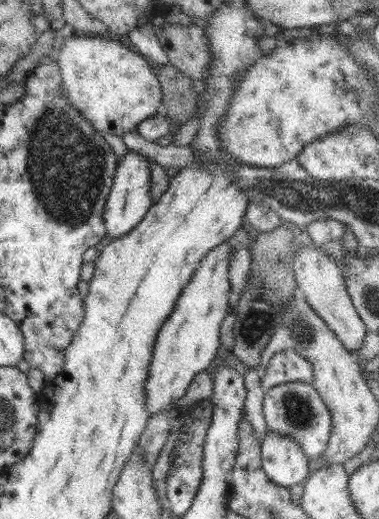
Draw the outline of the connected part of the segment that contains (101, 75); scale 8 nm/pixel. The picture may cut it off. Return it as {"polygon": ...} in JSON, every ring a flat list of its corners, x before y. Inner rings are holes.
{"polygon":[[76,34,55,52,69,102,73,103,98,131,121,137,125,133,135,131,140,122,151,118,162,105,161,83,153,73,151,62,119,43,115,37]]}

